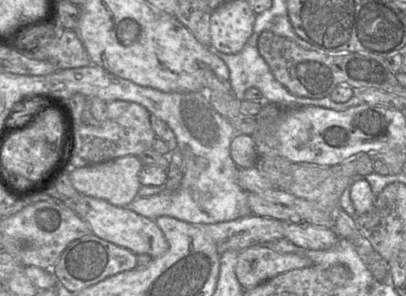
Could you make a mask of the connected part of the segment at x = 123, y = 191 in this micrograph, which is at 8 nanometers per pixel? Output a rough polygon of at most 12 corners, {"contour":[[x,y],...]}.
{"contour":[[136,156],[76,168],[81,195],[126,207],[138,197]]}

